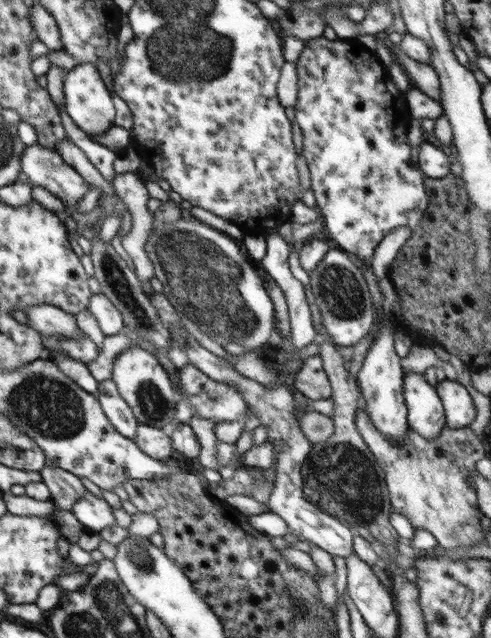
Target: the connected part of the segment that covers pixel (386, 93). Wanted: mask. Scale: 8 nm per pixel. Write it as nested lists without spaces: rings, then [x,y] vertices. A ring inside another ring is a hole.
[[[323,36],[312,38],[305,41],[304,50],[295,61],[297,66],[298,94],[296,104],[293,106],[296,109],[296,122],[302,129],[304,135],[303,155],[308,163],[310,170],[310,178],[312,179],[312,188],[314,197],[316,197],[316,208],[324,221],[325,228],[330,234],[330,238],[338,244],[340,249],[356,255],[358,260],[363,260],[364,264],[371,258],[374,258],[376,246],[379,242],[394,228],[399,226],[407,226],[415,230],[419,226],[419,222],[425,215],[425,210],[428,208],[429,199],[427,188],[424,187],[426,176],[422,174],[422,170],[412,163],[412,147],[407,140],[408,125],[413,118],[410,114],[409,104],[407,103],[406,92],[400,91],[396,85],[390,80],[388,70],[380,61],[378,61],[373,44],[366,39],[353,37],[350,40],[334,39],[329,40]]]

